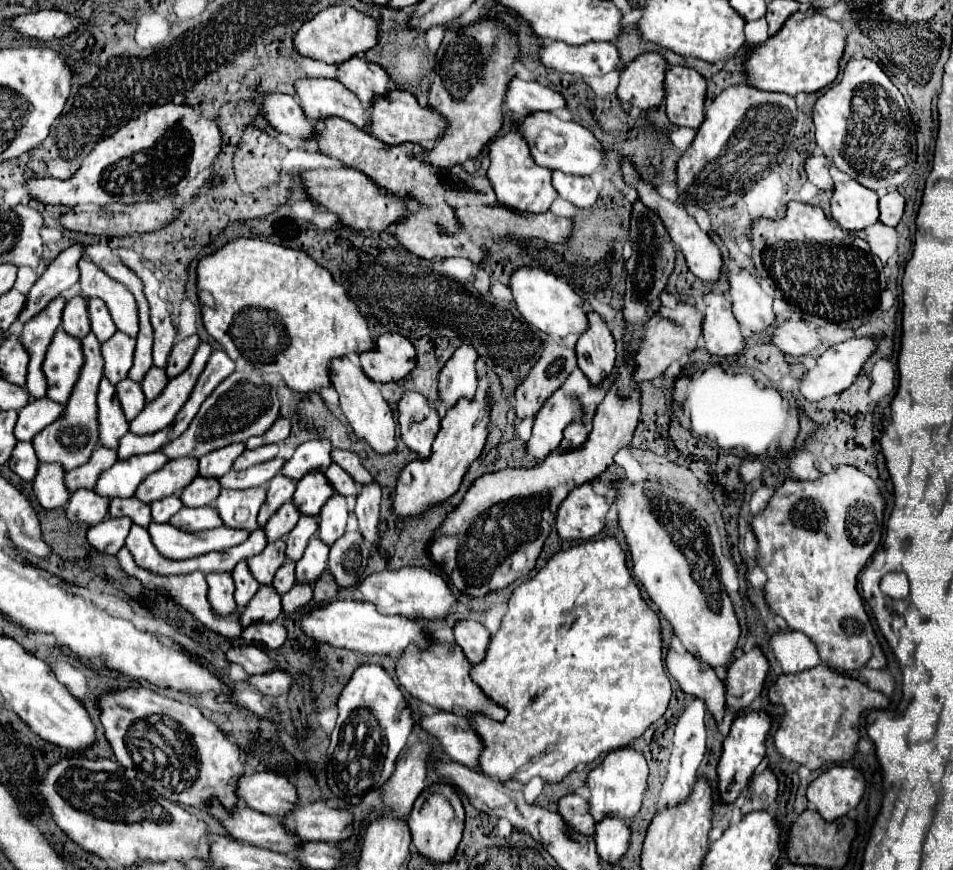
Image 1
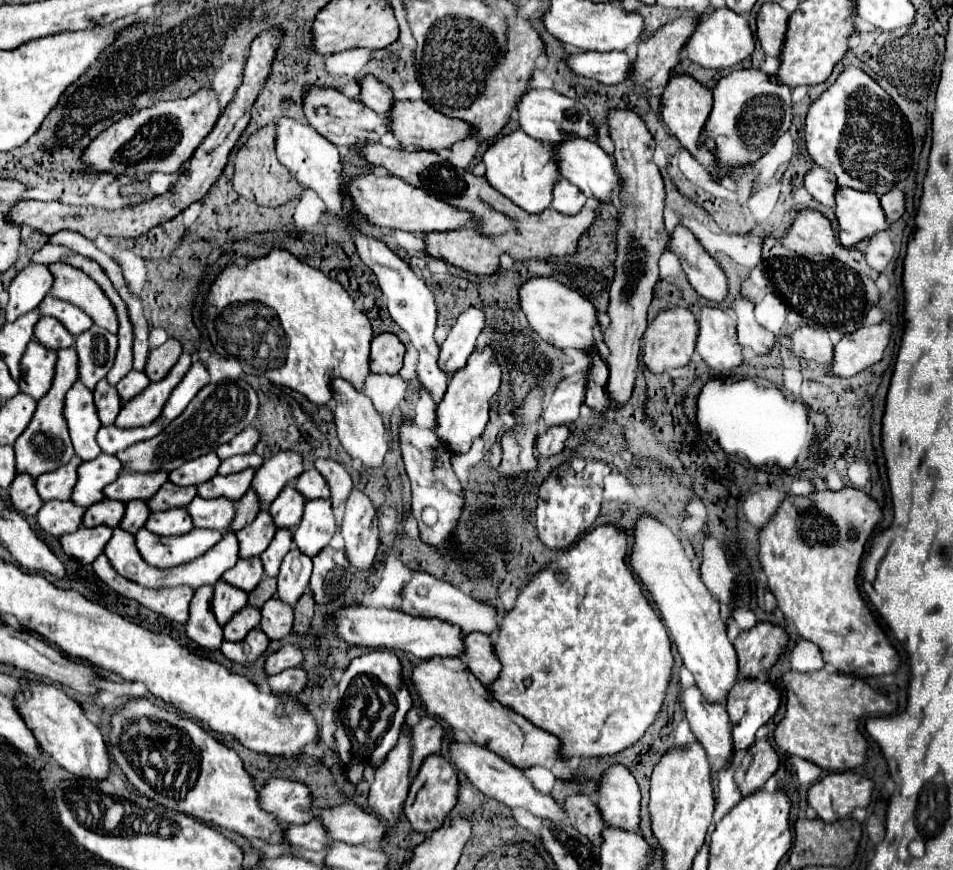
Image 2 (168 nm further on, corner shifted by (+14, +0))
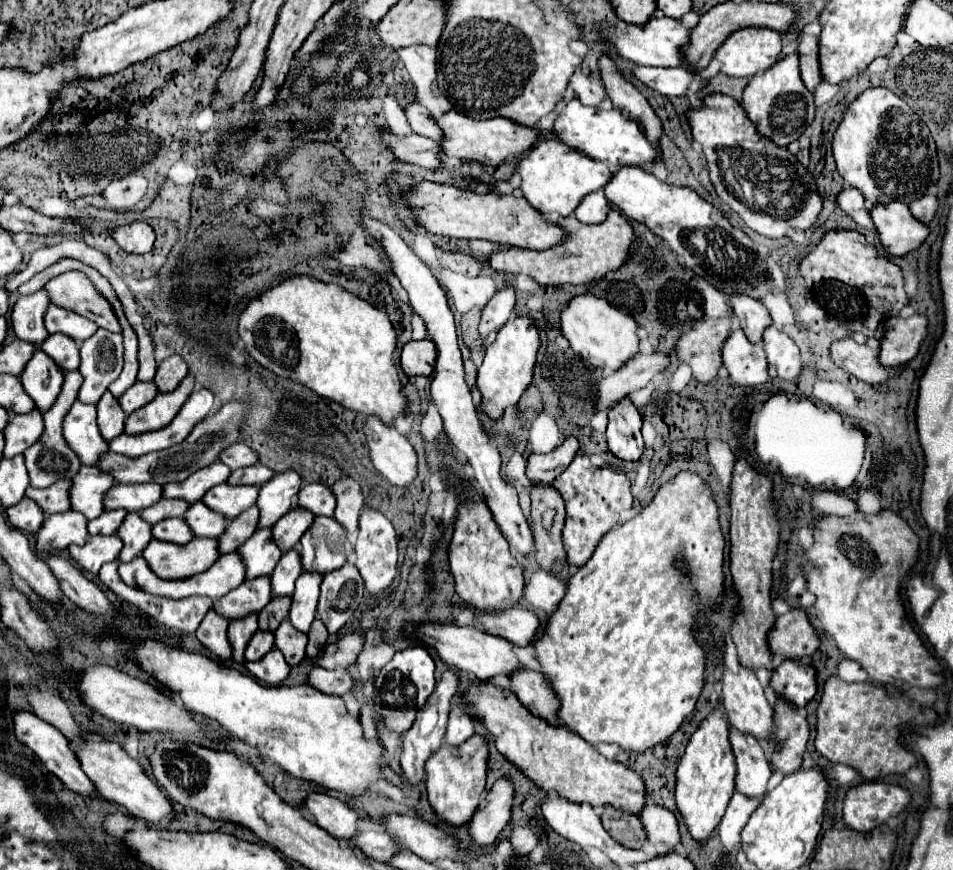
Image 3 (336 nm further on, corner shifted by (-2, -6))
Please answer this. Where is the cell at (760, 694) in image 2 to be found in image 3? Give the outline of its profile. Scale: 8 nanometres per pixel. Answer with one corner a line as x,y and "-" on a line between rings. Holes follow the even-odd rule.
782,661
772,677
770,687
776,697
784,697
796,709
802,709
816,693
816,671
812,665
800,665
798,661

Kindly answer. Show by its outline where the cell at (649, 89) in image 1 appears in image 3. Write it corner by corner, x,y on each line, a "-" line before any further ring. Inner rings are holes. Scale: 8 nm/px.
726,1
720,3
716,7
712,7
708,13
704,13
698,21
698,25
690,31
690,43
686,43
682,47
682,55
684,55
684,65
692,71
702,71
714,51
724,43
724,39
742,27
770,27
776,31
784,31
794,23
794,11
792,7
784,5
784,3
760,3
760,1
744,1
744,3
734,3
734,1

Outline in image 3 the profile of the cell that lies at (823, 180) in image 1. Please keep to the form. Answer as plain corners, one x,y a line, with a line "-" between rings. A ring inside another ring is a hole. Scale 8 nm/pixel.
842,187
838,197
836,197
836,203
838,207
848,215
852,217
860,227
864,229
874,229
872,227
872,219
868,215
868,207
866,207
866,199
860,191
856,191
854,187

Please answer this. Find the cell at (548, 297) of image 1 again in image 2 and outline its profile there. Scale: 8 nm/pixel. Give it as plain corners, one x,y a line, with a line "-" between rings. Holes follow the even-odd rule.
532,277
520,287
520,305
532,329
550,345
560,349
572,347
586,353
596,349
596,337
594,337
594,327
598,327
596,307
578,291
550,277

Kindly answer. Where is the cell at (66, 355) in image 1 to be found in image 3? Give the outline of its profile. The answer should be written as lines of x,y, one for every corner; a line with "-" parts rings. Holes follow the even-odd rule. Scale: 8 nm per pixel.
42,349
26,363
20,381
24,383
24,391
32,395
36,407
40,411
48,411
56,397
60,395
60,387
64,383
64,371
56,367
52,357
48,357

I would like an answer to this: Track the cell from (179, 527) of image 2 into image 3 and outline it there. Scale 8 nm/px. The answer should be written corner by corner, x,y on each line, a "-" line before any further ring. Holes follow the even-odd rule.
164,519
156,525
152,525
152,535
154,535
154,539
180,543
180,545
194,539
194,533
184,519

